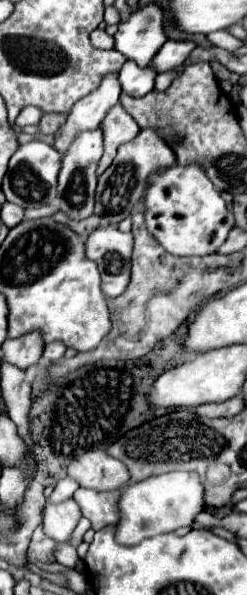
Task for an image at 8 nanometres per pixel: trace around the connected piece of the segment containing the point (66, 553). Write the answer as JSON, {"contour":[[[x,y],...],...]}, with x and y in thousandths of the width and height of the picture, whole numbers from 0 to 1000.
{"contour":[[[259,913],[227,916],[215,934],[231,946],[271,955],[300,953],[320,941],[308,921]]]}

